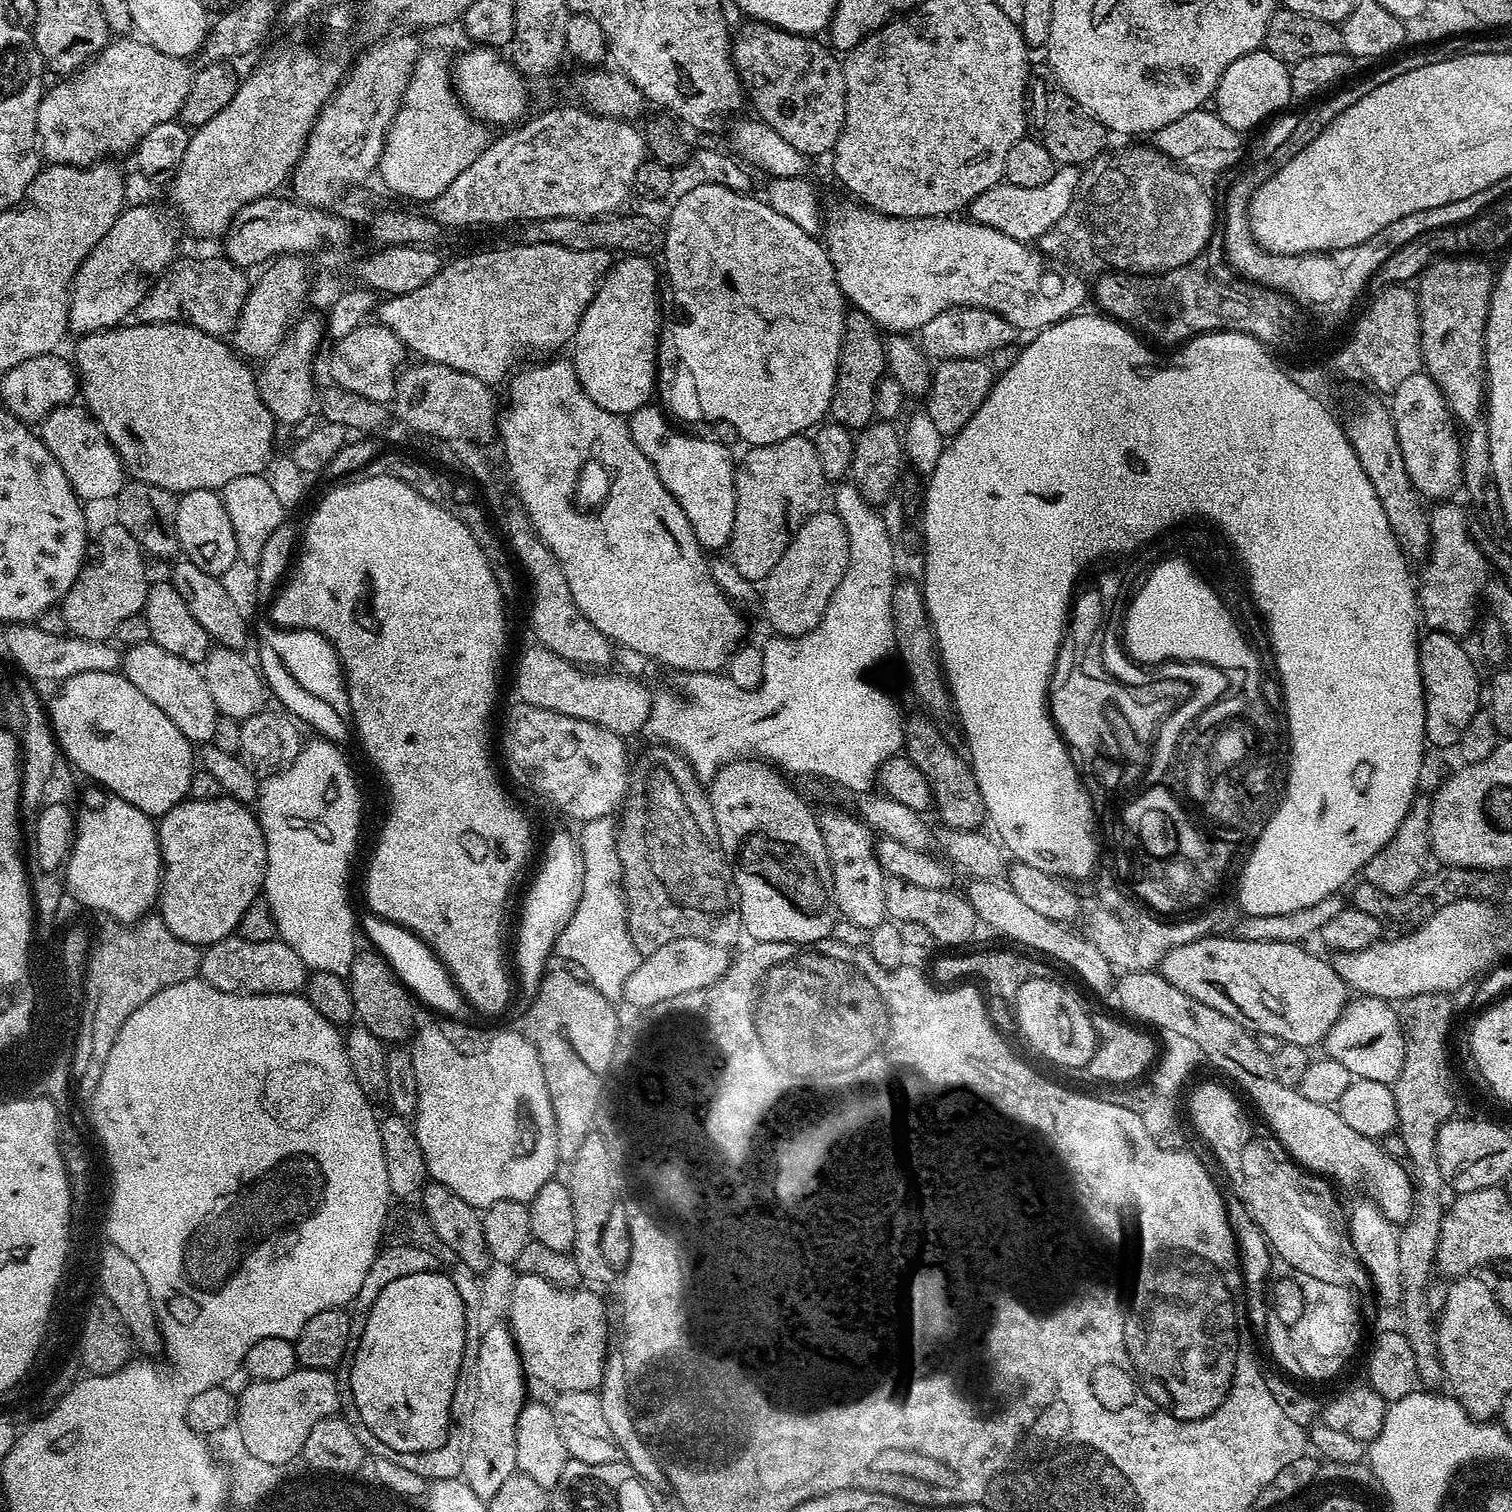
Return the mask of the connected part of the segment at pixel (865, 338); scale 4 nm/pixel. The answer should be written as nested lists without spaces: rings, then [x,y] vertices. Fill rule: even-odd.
[[[855,310],[844,313],[844,333],[840,347],[840,361],[836,371],[836,385],[832,391],[830,416],[849,430],[863,430],[873,423],[876,411],[876,388],[886,376],[886,340],[881,329],[866,314]]]

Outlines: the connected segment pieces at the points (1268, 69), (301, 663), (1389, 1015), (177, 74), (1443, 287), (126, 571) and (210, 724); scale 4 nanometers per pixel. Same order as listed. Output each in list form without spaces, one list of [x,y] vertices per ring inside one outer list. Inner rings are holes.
[[[1257,50],[1230,62],[1214,93],[1216,115],[1241,134],[1247,133],[1247,128],[1259,129],[1269,118],[1289,107],[1287,104],[1292,100],[1289,71],[1289,65],[1266,50]]]
[[[268,620],[259,626],[257,632],[255,629],[254,636],[257,636],[257,641],[266,642],[275,649],[277,655],[284,662],[284,666],[288,668],[288,672],[305,690],[330,704],[342,717],[342,720],[351,721],[352,707],[344,678],[343,664],[340,663],[338,651],[328,639],[316,631],[280,629]]]
[[[1376,996],[1349,999],[1340,1020],[1328,1031],[1322,1044],[1328,1047],[1327,1059],[1342,1062],[1353,1077],[1362,1080],[1392,1084],[1403,1069],[1405,1033],[1401,1017],[1389,1001],[1379,1000]]]
[[[112,38],[109,39],[108,44],[104,49],[98,53],[97,56],[93,56],[91,60],[88,61],[84,67],[79,68],[76,72],[71,73],[67,78],[61,79],[64,80],[61,84],[56,84],[47,89],[45,91],[44,97],[40,99],[40,105],[38,106],[38,110],[36,111],[36,139],[38,141],[38,151],[48,164],[69,164],[70,166],[74,166],[75,168],[87,168],[89,164],[98,164],[104,161],[107,161],[109,158],[116,158],[112,156],[120,156],[123,152],[131,153],[135,148],[137,148],[140,144],[140,139],[144,137],[146,134],[150,134],[150,130],[154,130],[154,126],[159,126],[161,122],[170,122],[171,120],[177,119],[180,115],[180,111],[182,110],[182,106],[186,102],[186,94],[190,94],[190,86],[192,85],[192,74],[193,69],[191,67],[187,68],[187,63],[181,62],[179,59],[176,58],[168,58],[165,59],[164,55],[162,54],[162,50],[158,50],[154,46],[150,46],[148,43],[145,42],[143,38],[135,38],[136,40],[132,40],[133,38]],[[160,76],[164,76],[164,92],[160,92]]]
[[[1468,254],[1437,258],[1423,269],[1418,280],[1422,368],[1442,390],[1448,408],[1464,426],[1479,421],[1486,404],[1484,331],[1492,301],[1494,268],[1484,260]]]
[[[120,523],[106,527],[98,536],[100,553],[96,561],[85,563],[81,568],[74,586],[62,603],[59,612],[64,616],[65,629],[73,636],[90,638],[91,640],[111,641],[116,635],[118,625],[125,618],[143,613],[150,577],[144,565],[146,553],[140,547],[134,534],[126,530]]]
[[[149,642],[131,645],[123,653],[122,675],[134,682],[134,686],[138,686],[138,690],[142,690],[142,694],[146,694],[146,698],[150,698],[150,702],[154,702],[154,706],[158,706],[158,710],[162,710],[162,714],[166,714],[166,718],[170,718],[170,722],[174,722],[174,726],[178,726],[178,730],[182,730],[182,734],[187,740],[192,741],[193,745],[203,746],[213,739],[218,713],[214,706],[214,698],[210,695],[210,686],[206,686],[206,678],[197,665],[186,662],[175,654],[162,650],[162,646]]]

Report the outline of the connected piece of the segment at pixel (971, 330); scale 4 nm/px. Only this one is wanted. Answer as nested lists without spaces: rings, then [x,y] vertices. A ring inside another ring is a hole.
[[[951,308],[938,318],[930,318],[924,328],[919,329],[918,343],[924,349],[924,355],[933,361],[957,360],[958,358],[991,357],[994,350],[1013,343],[1018,336],[1016,329],[1010,321],[985,308]]]

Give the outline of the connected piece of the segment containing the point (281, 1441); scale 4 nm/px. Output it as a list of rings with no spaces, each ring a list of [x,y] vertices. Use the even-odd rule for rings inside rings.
[[[297,1366],[286,1378],[277,1380],[252,1380],[244,1388],[244,1393],[239,1394],[235,1401],[234,1423],[243,1427],[244,1440],[247,1440],[248,1448],[256,1453],[256,1456],[264,1460],[287,1460],[297,1449],[301,1449],[301,1440],[307,1436],[308,1428],[314,1428],[322,1418],[337,1415],[340,1408],[341,1385],[337,1383],[337,1377],[331,1371],[322,1368],[302,1368]]]

